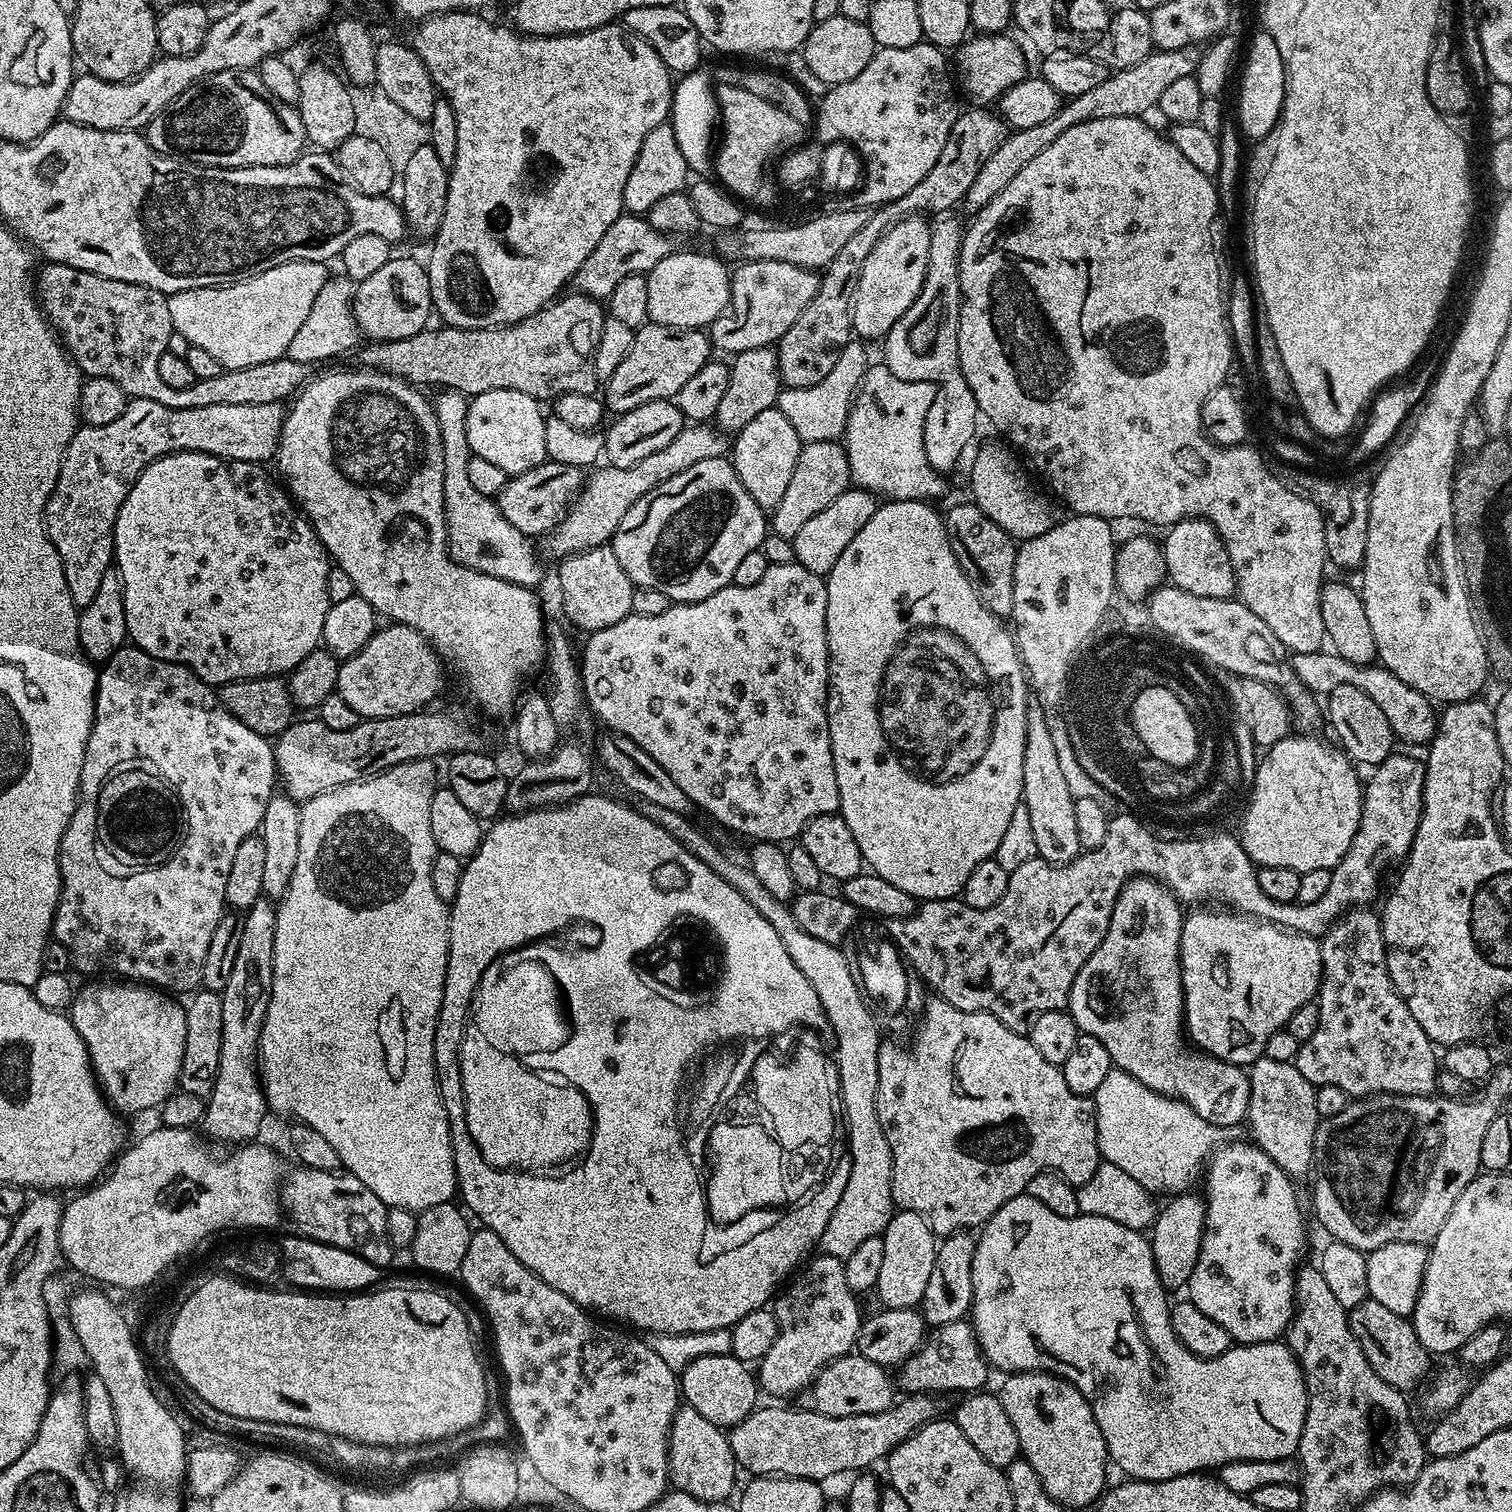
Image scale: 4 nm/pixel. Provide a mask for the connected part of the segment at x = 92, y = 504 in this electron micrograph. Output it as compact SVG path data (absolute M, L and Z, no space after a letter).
M129 399L126 410L106 426L77 427L74 438L66 446L60 463L58 482L44 507L44 529L48 531L58 558L62 558L62 570L66 574L66 586L77 609L84 609L94 602L102 577L113 567L112 535L118 510L130 494L134 482L150 462L175 452L205 452L221 456L223 460L249 460L251 464L271 461L280 445L280 431L284 425L286 408L283 403L266 402L262 406L202 406L201 408L171 408L162 402Z

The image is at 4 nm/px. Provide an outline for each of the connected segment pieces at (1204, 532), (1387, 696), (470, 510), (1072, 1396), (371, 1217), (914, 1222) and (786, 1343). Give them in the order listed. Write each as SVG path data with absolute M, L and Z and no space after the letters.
M1180 520L1171 525L1162 539L1164 561L1168 571L1167 579L1171 587L1181 588L1190 594L1198 594L1198 598L1222 598L1227 600L1237 595L1236 571L1232 568L1230 558L1226 554L1226 546L1222 538L1214 530L1214 526L1208 520Z
M1331 650L1319 652L1297 652L1291 657L1292 672L1303 682L1313 694L1327 694L1337 686L1358 686L1362 694L1370 694L1374 702L1382 710L1386 722L1390 722L1390 730L1397 741L1405 740L1408 744L1427 745L1436 735L1438 712L1433 701L1423 696L1418 690L1406 686L1398 674L1383 666L1361 666L1342 658Z
M444 390L439 393L440 397L435 397L434 407L436 409L436 417L438 418L438 430L442 430L442 462L444 463L444 477L442 478L442 498L444 499L444 517L446 518L446 526L448 527L448 553L454 562L458 562L467 568L478 570L482 574L490 574L490 578L502 578L511 584L517 584L523 588L530 588L533 590L539 589L539 584L544 580L544 564L536 557L536 552L532 549L533 541L529 537L522 534L522 530L516 530L514 526L510 526L510 522L506 522L506 518L502 518L502 510L496 504L495 499L486 494L481 494L478 489L470 482L468 468L466 464L470 462L473 456L470 450L470 442L466 440L466 412L468 410L469 397L465 396L463 392L455 390Z
M1014 1372L1005 1375L1003 1379L1004 1385L998 1389L1002 1410L1006 1410L1010 1423L1014 1425L1014 1431L1018 1433L1022 1459L1038 1474L1046 1494L1050 1494L1050 1498L1069 1509L1084 1508L1087 1504L1095 1505L1104 1495L1109 1483L1107 1480L1110 1461L1102 1430L1098 1430L1098 1422L1094 1422L1094 1414L1086 1398L1069 1380L1052 1376L1048 1372Z
M296 1166L296 1169L287 1173L282 1184L282 1208L296 1219L296 1224L301 1233L311 1240L326 1243L330 1246L340 1247L342 1250L352 1251L356 1255L372 1264L386 1266L392 1260L394 1249L388 1242L386 1218L388 1208L380 1201L378 1194L370 1190L370 1186L363 1184L357 1176L347 1170L327 1172L305 1166Z
M897 1211L882 1233L882 1270L878 1274L875 1295L880 1295L880 1304L886 1308L916 1308L922 1294L926 1294L926 1282L930 1282L930 1270L934 1270L934 1258L938 1238L926 1226L918 1214Z
M813 1255L799 1269L798 1274L791 1277L787 1287L775 1297L774 1311L778 1322L778 1338L774 1338L774 1346L770 1346L770 1350L758 1362L759 1387L763 1391L765 1388L772 1396L795 1397L812 1383L812 1379L824 1369L824 1365L832 1363L840 1356L849 1355L855 1349L862 1323L860 1304L856 1300L859 1300L857 1293L852 1292L850 1286L846 1286L843 1259L839 1256Z

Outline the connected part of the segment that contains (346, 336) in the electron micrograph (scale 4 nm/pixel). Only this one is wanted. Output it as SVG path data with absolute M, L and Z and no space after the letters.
M343 274L329 275L328 280L318 290L318 298L314 298L314 306L310 306L310 314L302 322L298 334L286 353L294 362L317 365L318 360L330 360L343 352L351 353L361 343L362 333L352 313L352 299L356 297L356 284Z

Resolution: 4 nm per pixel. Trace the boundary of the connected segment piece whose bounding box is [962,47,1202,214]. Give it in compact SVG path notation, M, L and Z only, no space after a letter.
M1199 47L1183 48L1182 50L1153 50L1142 62L1138 62L1129 68L1121 68L1113 71L1094 90L1086 90L1086 94L1078 94L1067 102L1061 103L1058 114L1042 126L1026 126L1009 131L1008 137L994 150L994 154L986 160L986 166L982 166L978 178L974 178L974 186L964 195L963 207L969 208L969 213L981 212L984 207L998 194L1002 194L1003 188L1018 175L1022 166L1027 166L1036 155L1042 154L1046 146L1050 146L1070 126L1078 122L1090 122L1098 118L1126 118L1127 116L1147 117L1148 111L1155 109L1160 103L1162 94L1178 78L1195 76L1196 68L1200 65L1202 55Z

